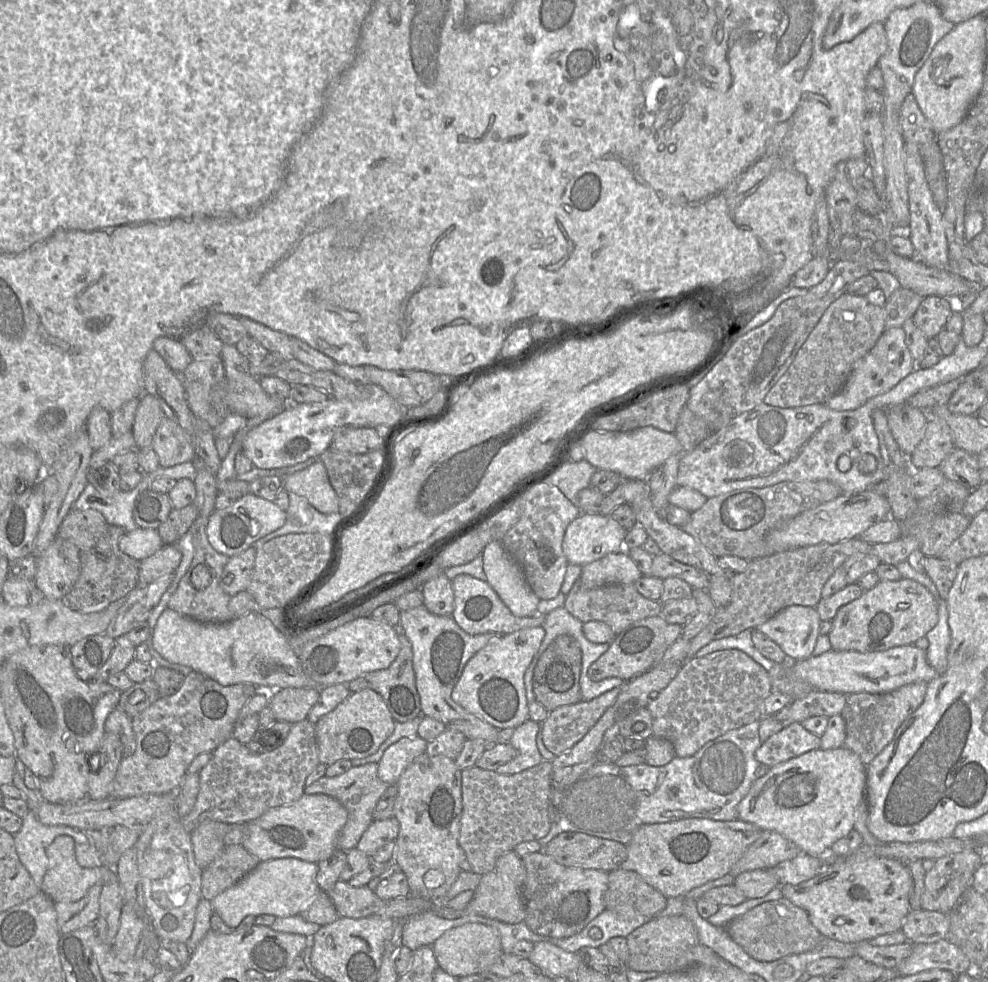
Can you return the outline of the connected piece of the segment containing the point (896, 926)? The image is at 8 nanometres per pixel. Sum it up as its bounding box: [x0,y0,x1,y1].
[780,858,910,944]

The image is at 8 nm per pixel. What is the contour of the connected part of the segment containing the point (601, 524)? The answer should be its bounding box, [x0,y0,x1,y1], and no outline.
[562,513,627,566]

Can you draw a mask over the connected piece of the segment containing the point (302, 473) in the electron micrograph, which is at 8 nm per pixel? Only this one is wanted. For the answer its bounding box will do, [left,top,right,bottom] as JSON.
[283,460,339,514]

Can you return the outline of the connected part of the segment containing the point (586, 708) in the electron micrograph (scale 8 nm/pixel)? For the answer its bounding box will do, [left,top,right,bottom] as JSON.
[540,686,622,756]

